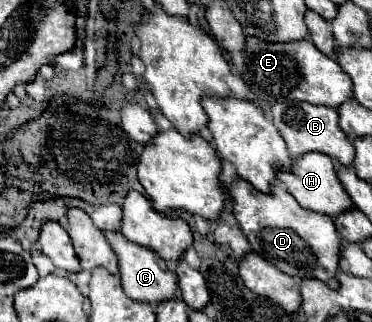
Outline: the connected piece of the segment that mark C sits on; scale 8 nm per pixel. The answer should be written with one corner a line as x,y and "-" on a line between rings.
106,230
104,234
106,234
106,240
110,242
112,250
118,256
118,270
122,276
122,286
124,286
124,292
132,300
158,304
162,300
170,300
176,296
176,274
174,274
172,266
166,264
166,260
158,260
158,256
154,256
154,252
150,252
150,248
130,244
130,240
126,240
126,236
122,236
122,232

